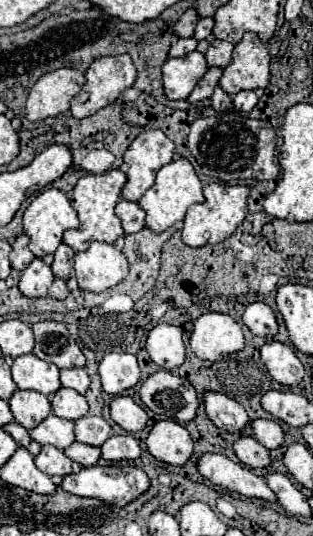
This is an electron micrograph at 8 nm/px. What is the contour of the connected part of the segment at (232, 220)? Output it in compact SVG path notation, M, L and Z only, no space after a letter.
M210 183L204 187L204 197L206 201L202 205L190 205L186 211L184 219L184 229L182 229L182 241L188 247L202 247L208 243L220 243L226 237L230 237L236 227L244 221L246 217L246 199L248 199L250 187L248 185L226 185L226 183Z

